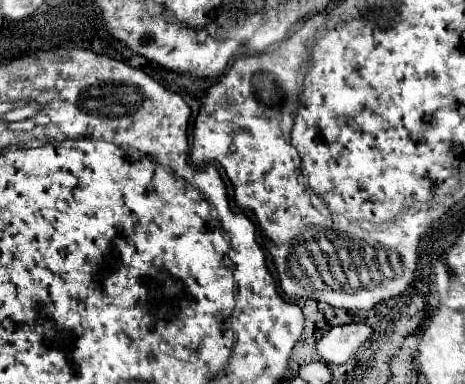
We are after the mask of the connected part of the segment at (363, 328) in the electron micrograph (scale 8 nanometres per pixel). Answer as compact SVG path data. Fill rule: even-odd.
M350 323L332 327L324 337L316 343L318 361L328 365L332 363L346 363L354 357L358 347L372 335L372 327L366 323Z

